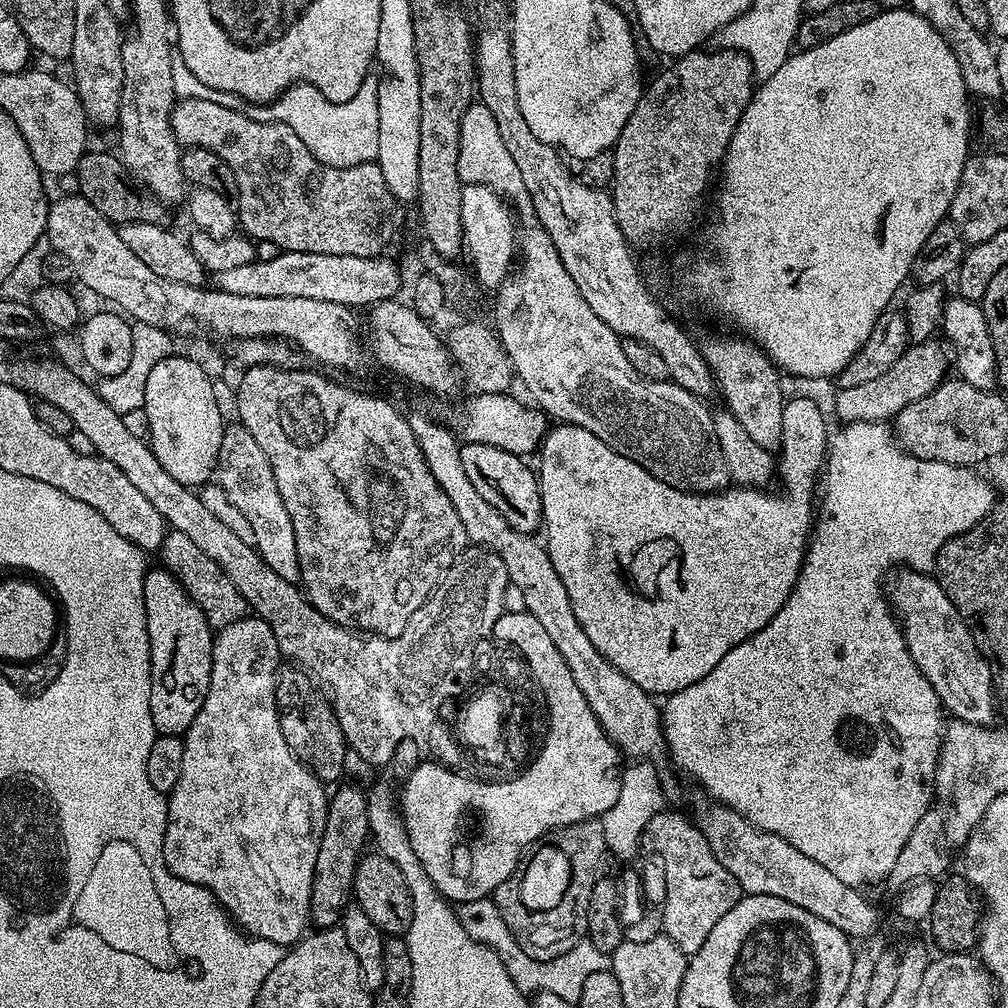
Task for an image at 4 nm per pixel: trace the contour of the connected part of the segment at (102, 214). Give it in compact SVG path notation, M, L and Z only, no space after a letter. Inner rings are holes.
M85 151L76 167L74 179L76 179L77 186L80 187L81 194L88 199L89 206L96 211L97 217L111 220L116 226L122 224L164 224L167 221L167 210L169 211L169 209L156 196L132 190L133 185L130 183L130 177L125 172L119 155L112 153L111 156L108 152L92 151Z

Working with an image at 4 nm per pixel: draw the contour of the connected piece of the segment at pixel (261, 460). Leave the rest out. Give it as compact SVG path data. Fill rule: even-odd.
M233 422L225 427L214 476L222 490L226 490L226 498L230 498L230 502L234 502L238 510L242 510L246 522L250 522L254 529L254 547L266 562L266 566L270 566L274 574L286 578L286 582L296 584L300 579L300 567L298 546L294 542L294 526L290 522L290 514L286 514L282 494L278 494L274 470L266 454L262 454L262 446L254 442L254 434L250 434L244 424Z

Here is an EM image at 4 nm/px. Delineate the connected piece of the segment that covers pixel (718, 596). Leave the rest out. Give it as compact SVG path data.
M800 396L793 408L792 405L784 408L782 438L778 449L778 480L784 483L784 492L775 496L774 493L768 492L772 490L747 486L729 486L718 492L683 492L654 478L645 468L638 466L638 462L618 454L613 448L608 448L606 442L590 434L590 430L561 423L549 427L544 435L544 442L538 449L538 491L542 525L544 524L544 532L548 535L548 557L550 562L554 562L554 570L558 570L558 578L562 578L562 586L566 586L566 595L570 598L574 618L578 618L578 626L586 630L586 638L594 642L598 654L602 654L606 662L613 664L642 691L656 698L667 698L673 692L686 690L686 686L694 686L698 678L706 678L706 674L710 674L710 670L714 670L714 666L718 666L718 662L726 658L726 654L734 645L749 640L758 630L766 627L770 618L774 618L774 614L782 608L796 586L796 579L800 577L804 554L808 550L808 542L814 531L814 501L818 496L818 477L826 464L829 435L830 428L824 425L824 416L814 401Z

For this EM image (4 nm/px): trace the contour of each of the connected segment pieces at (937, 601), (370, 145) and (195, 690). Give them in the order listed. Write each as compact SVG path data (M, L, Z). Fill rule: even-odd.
M907 566L896 571L891 573L892 581L891 576L887 581L886 599L904 633L910 658L914 658L926 682L930 682L949 717L967 724L991 725L995 721L992 719L998 716L992 671L978 650L966 622L950 598L946 598L940 583L928 572L917 572Z
M369 78L362 82L355 100L333 104L313 84L298 83L286 89L267 106L256 106L250 115L256 120L277 120L290 126L298 138L314 154L320 164L335 168L349 168L373 163L378 154L378 110L376 109L377 81Z
M163 566L149 567L144 573L144 609L146 610L146 630L150 642L150 718L161 736L180 736L198 714L210 686L212 669L213 629L202 610L188 597L188 591L179 580Z

